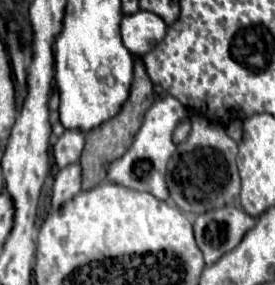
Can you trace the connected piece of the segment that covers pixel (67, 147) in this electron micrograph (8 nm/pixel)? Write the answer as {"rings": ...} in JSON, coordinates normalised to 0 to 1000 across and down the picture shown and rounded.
{"rings":[[[236,456],[229,477],[193,512],[193,547],[200,547],[207,596],[222,596],[222,589],[236,589],[251,575],[273,575],[287,561],[287,547],[295,547],[302,505],[309,505],[302,463],[287,463],[287,456]]]}

